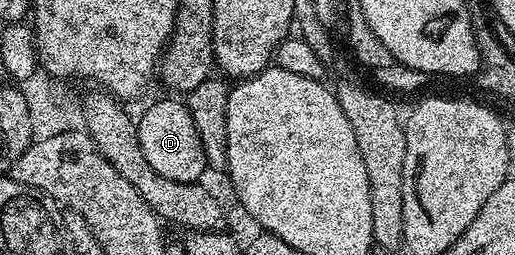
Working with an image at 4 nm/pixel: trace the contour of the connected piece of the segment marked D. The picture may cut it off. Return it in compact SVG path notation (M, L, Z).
M184 100L157 101L137 121L139 147L143 147L143 156L163 179L171 179L175 183L197 183L202 180L207 162L203 155L203 143L199 139L199 131L195 131L195 123L191 120L191 111Z

